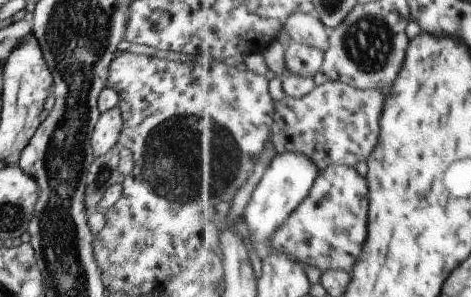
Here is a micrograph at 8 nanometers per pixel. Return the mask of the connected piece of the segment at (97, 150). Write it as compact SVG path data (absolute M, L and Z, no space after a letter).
M117 106L101 115L91 136L94 158L101 157L118 145L122 125L121 112Z

